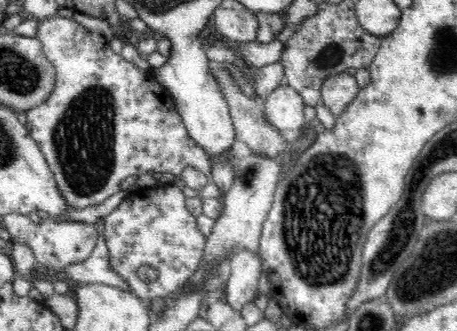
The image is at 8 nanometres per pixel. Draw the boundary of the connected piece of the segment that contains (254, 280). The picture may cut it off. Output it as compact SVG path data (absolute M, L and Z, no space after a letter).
M246 249L235 252L232 260L227 262L226 272L229 278L223 299L239 313L246 305L254 303L260 294L262 264L262 258Z

